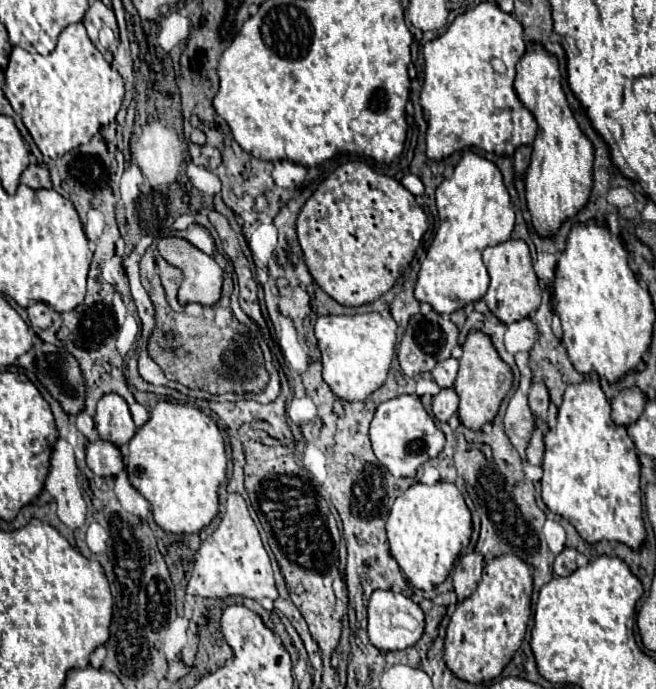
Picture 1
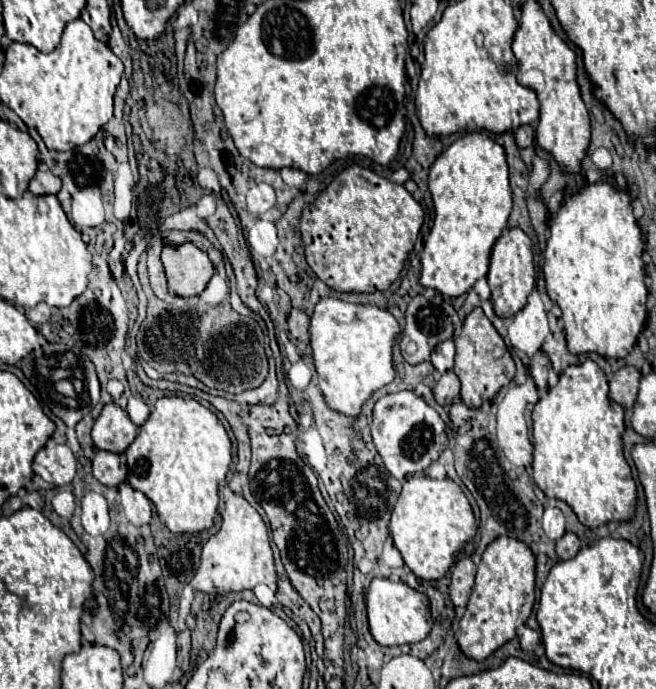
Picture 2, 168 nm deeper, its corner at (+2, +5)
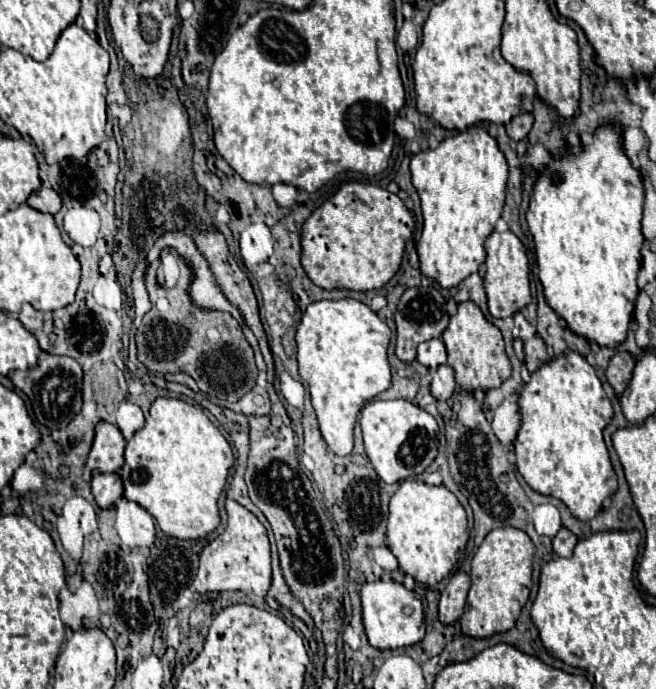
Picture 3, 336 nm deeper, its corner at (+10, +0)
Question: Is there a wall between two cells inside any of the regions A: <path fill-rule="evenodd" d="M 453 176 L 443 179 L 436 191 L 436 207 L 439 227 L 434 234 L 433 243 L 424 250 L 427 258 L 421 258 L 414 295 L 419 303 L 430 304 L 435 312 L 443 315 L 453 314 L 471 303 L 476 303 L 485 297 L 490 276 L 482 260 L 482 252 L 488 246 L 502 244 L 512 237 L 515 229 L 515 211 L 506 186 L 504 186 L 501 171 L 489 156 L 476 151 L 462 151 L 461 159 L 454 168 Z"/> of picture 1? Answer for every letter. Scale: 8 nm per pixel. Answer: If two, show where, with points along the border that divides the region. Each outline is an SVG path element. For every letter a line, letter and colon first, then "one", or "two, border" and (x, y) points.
A: one

